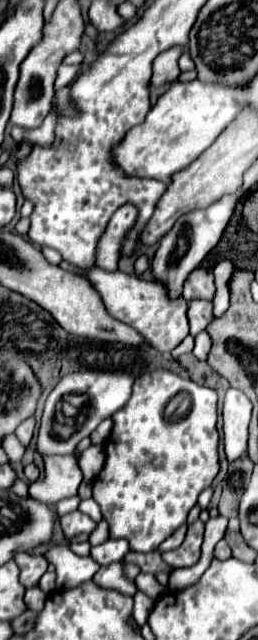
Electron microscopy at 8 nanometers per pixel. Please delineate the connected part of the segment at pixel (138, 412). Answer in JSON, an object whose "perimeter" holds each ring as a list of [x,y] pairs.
{"perimeter":[[[169,370],[147,372],[133,382],[133,394],[129,402],[113,414],[113,422],[113,432],[105,440],[105,466],[93,480],[93,498],[101,506],[111,538],[125,538],[135,552],[151,552],[187,520],[187,512],[197,504],[197,496],[211,486],[219,472],[219,434],[215,428],[217,392]]]}

